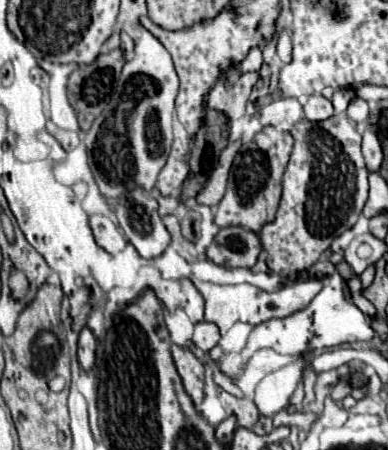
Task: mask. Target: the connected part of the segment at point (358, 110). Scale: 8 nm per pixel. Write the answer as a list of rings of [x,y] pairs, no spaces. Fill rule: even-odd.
[[[352,99],[350,101],[350,105],[348,105],[348,117],[350,119],[354,119],[356,123],[362,123],[362,121],[366,121],[368,119],[368,103],[364,101],[364,99]]]

